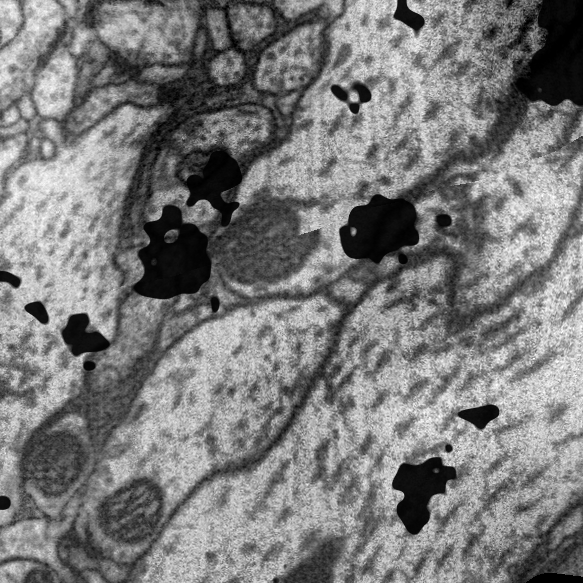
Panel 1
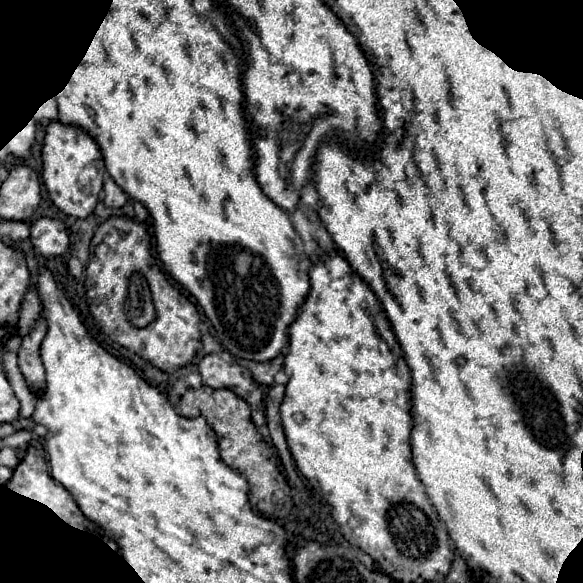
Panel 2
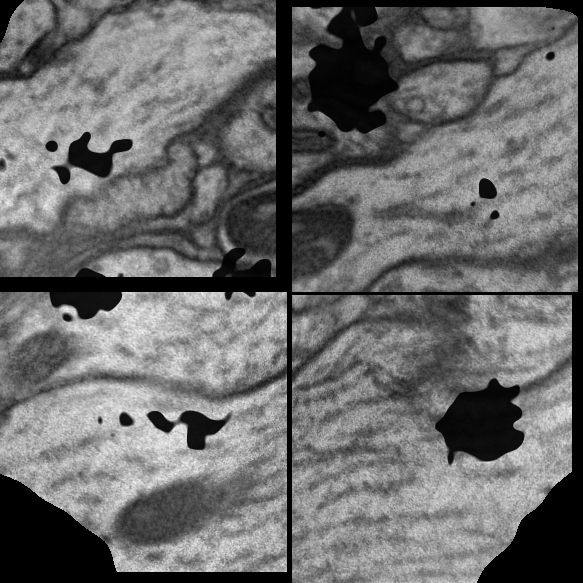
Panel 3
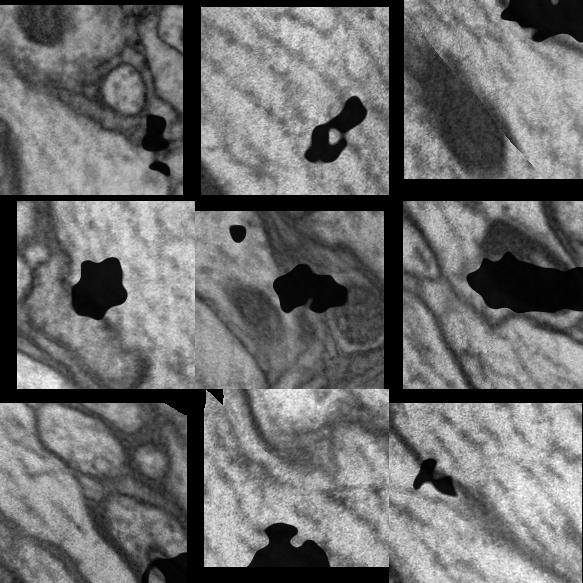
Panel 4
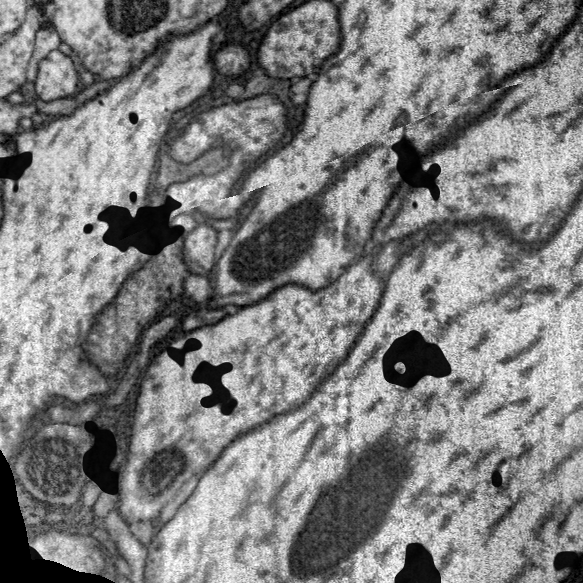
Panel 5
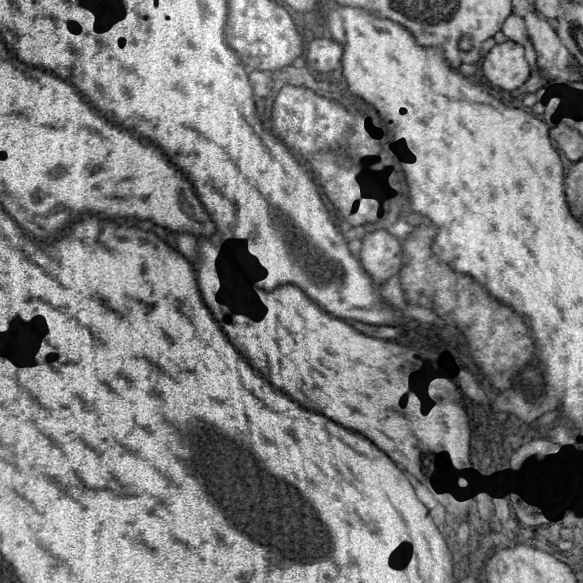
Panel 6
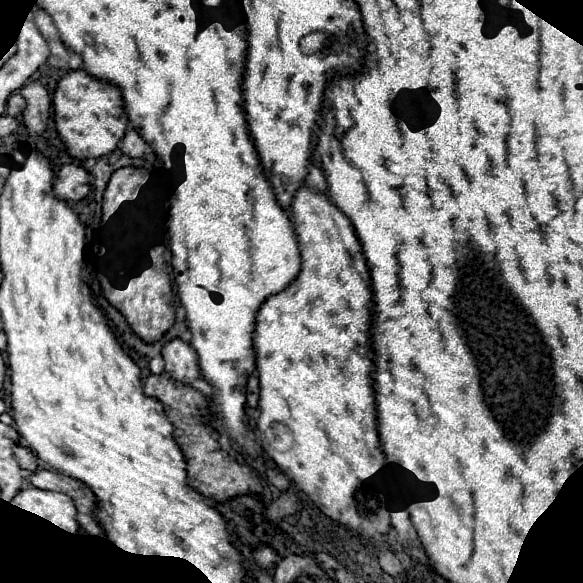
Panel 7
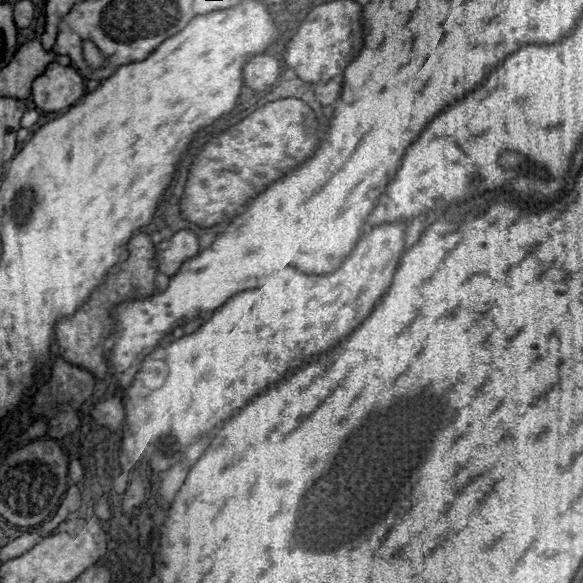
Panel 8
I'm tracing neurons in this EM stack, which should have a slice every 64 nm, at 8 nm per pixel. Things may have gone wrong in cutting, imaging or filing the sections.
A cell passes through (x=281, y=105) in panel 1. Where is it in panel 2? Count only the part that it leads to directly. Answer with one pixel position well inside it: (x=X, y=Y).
(x=115, y=196)

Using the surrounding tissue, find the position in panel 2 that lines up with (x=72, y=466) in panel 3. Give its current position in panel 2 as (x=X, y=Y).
(x=503, y=487)

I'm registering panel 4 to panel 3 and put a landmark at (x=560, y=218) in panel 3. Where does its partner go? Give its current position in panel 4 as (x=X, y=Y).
(x=488, y=480)

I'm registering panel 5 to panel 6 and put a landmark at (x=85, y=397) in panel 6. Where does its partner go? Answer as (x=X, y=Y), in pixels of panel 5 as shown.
(x=511, y=389)

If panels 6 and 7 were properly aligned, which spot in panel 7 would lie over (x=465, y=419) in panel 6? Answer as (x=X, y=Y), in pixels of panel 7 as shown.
(x=306, y=497)

